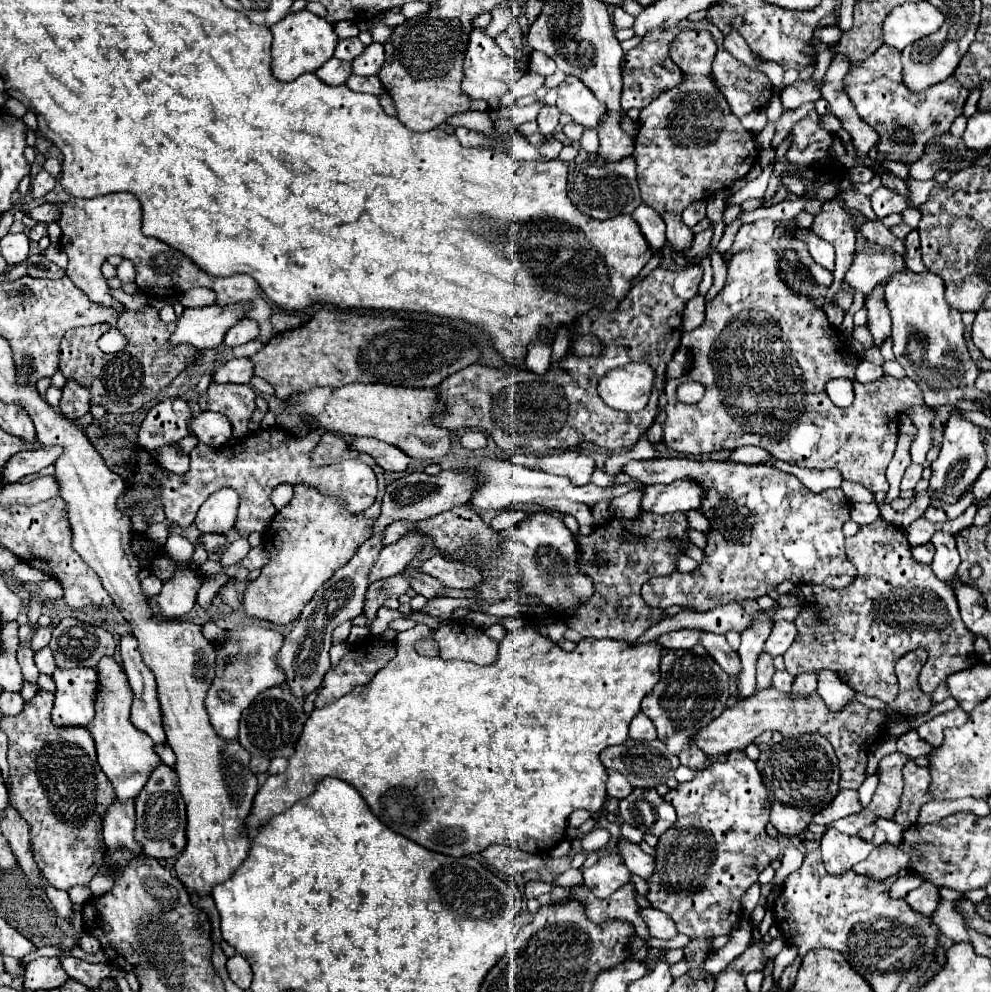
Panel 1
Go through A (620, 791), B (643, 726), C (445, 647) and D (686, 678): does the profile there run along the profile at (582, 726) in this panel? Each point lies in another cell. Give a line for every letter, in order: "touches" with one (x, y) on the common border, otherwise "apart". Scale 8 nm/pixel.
A: touches (605, 783)
B: touches (629, 723)
C: touches (472, 661)
D: touches (657, 682)

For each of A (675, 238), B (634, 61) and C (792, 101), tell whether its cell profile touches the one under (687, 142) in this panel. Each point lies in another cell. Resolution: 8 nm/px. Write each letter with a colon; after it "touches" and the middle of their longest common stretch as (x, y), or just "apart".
A: touches (672, 210)
B: touches (677, 64)
C: apart

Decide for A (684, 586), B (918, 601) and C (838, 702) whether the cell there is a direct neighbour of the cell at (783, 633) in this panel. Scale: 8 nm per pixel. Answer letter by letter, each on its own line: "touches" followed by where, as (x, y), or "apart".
A: apart
B: touches (795, 638)
C: apart

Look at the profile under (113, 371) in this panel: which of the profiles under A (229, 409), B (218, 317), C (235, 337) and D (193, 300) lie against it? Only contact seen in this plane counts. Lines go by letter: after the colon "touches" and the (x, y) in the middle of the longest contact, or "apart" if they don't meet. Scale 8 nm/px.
A: apart
B: touches (176, 345)
C: apart
D: apart

